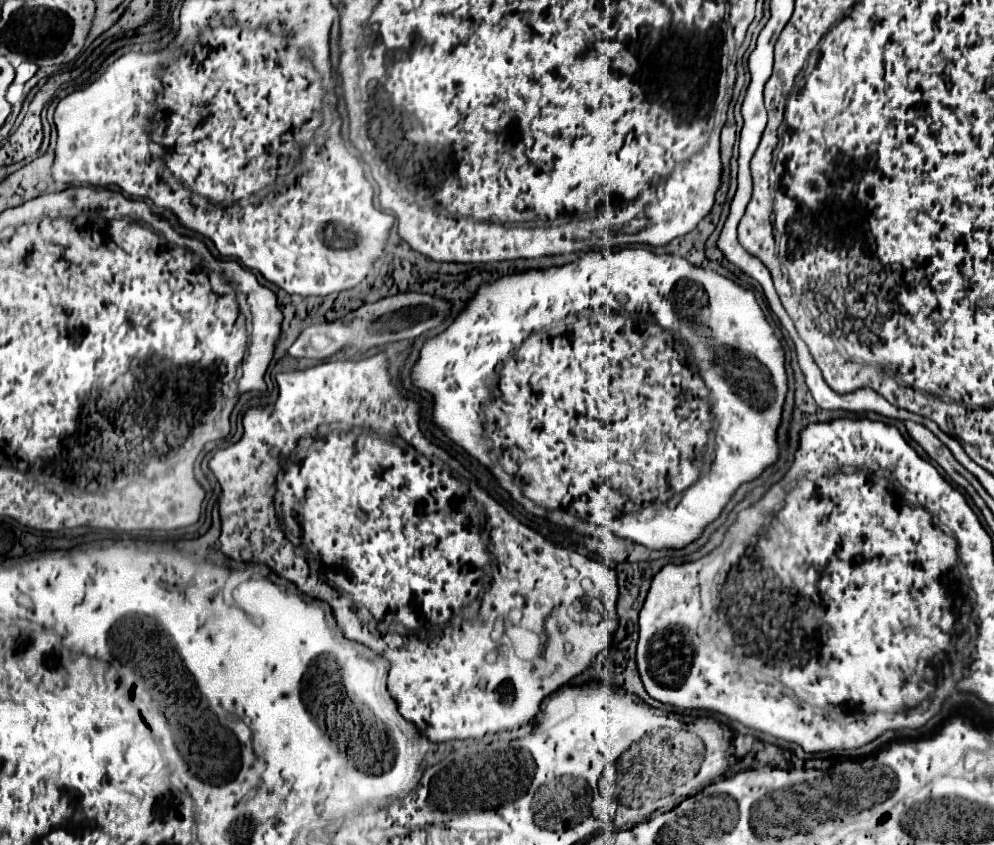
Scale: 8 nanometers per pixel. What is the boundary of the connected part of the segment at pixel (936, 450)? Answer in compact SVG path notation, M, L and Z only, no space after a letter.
M905 422L905 426L907 426L911 438L913 438L919 446L923 446L923 450L925 450L937 464L941 464L943 470L945 470L959 486L963 486L963 484L967 482L967 480L953 468L953 464L957 464L955 456L949 452L949 448L945 448L945 444L941 444L941 440L937 440L937 436L935 436L931 430L927 430L923 424L915 424L915 422Z

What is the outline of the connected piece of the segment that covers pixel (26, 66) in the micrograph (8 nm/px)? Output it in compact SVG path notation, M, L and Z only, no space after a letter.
M29 62L19 64L17 70L15 70L15 82L17 82L17 84L25 84L35 72L37 72L37 64Z

